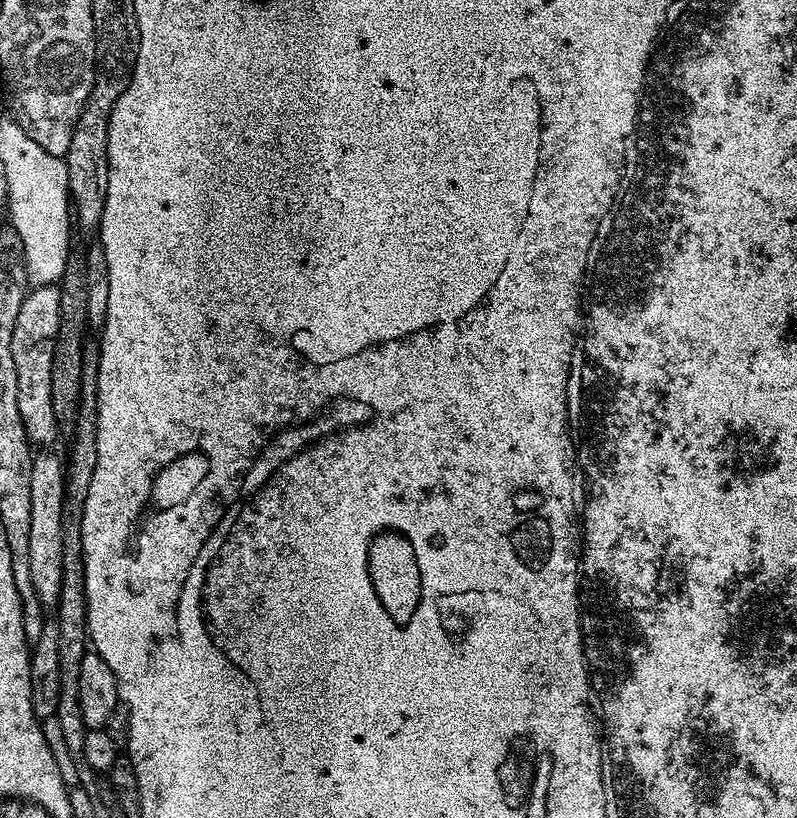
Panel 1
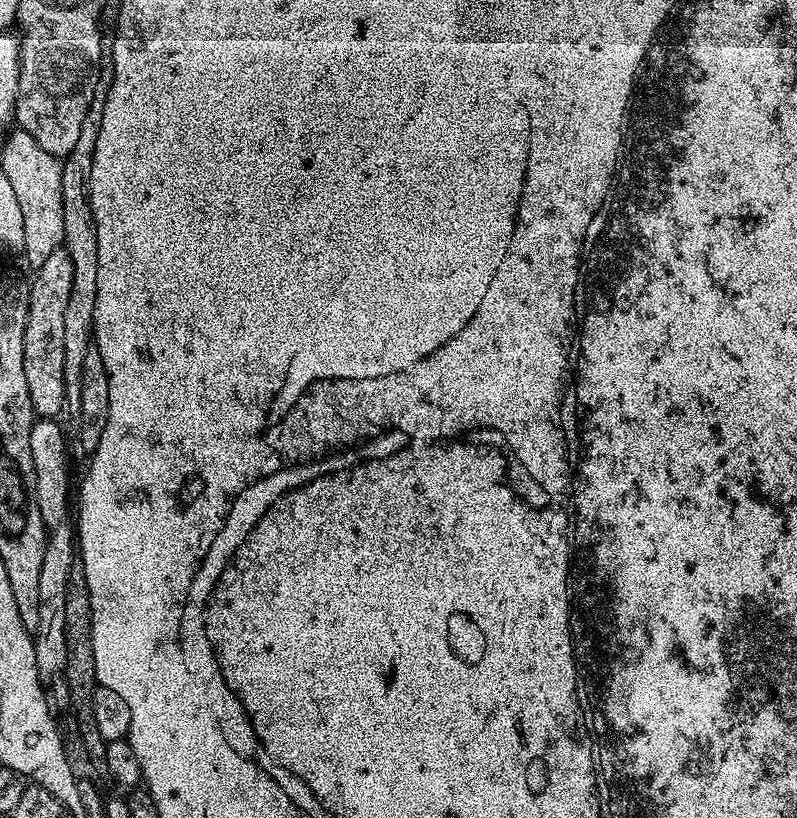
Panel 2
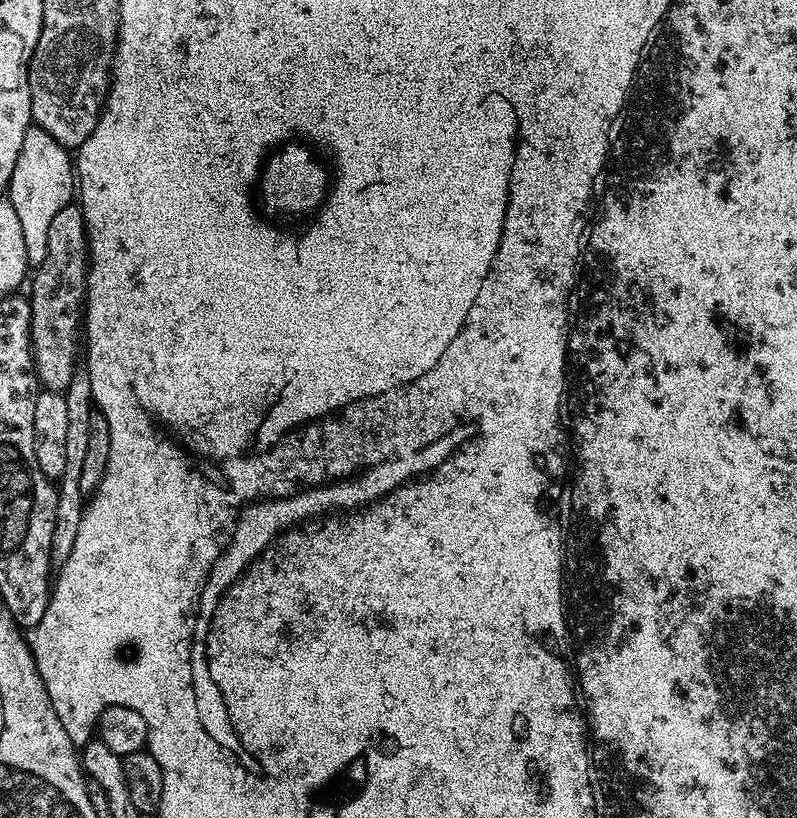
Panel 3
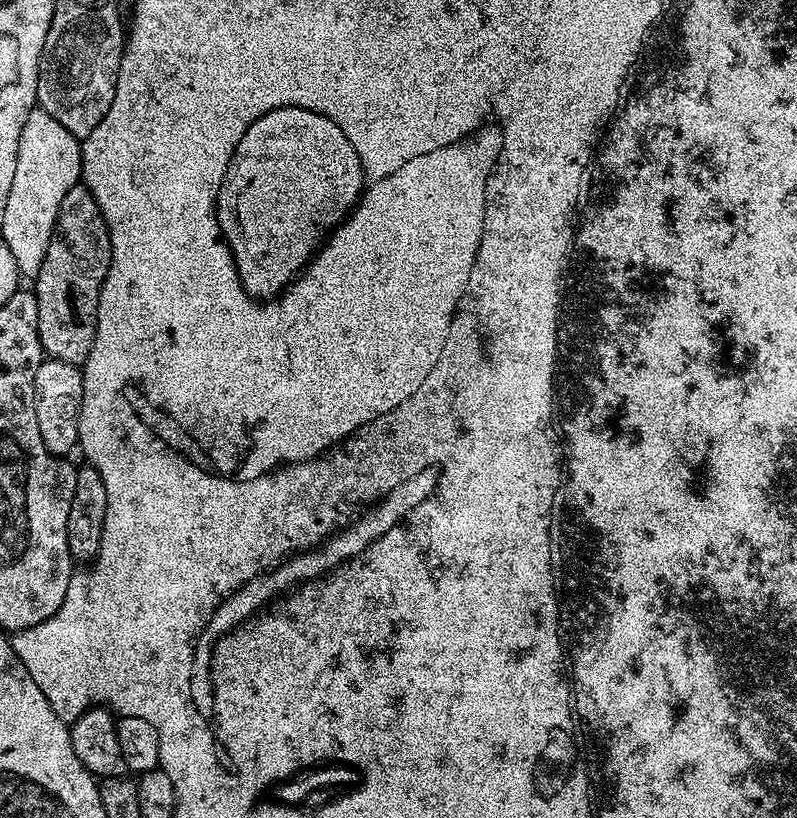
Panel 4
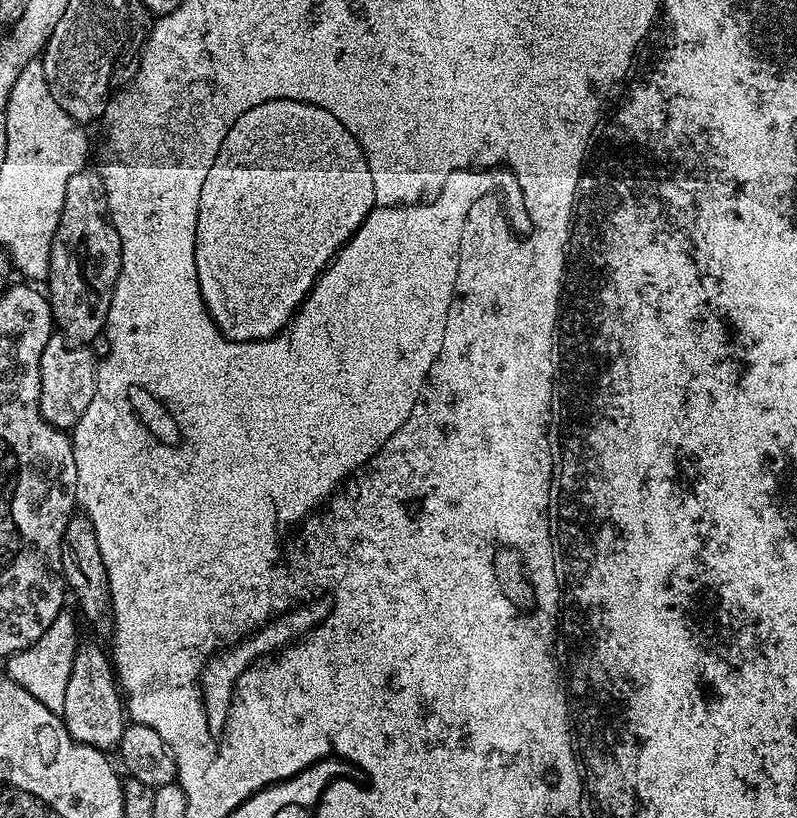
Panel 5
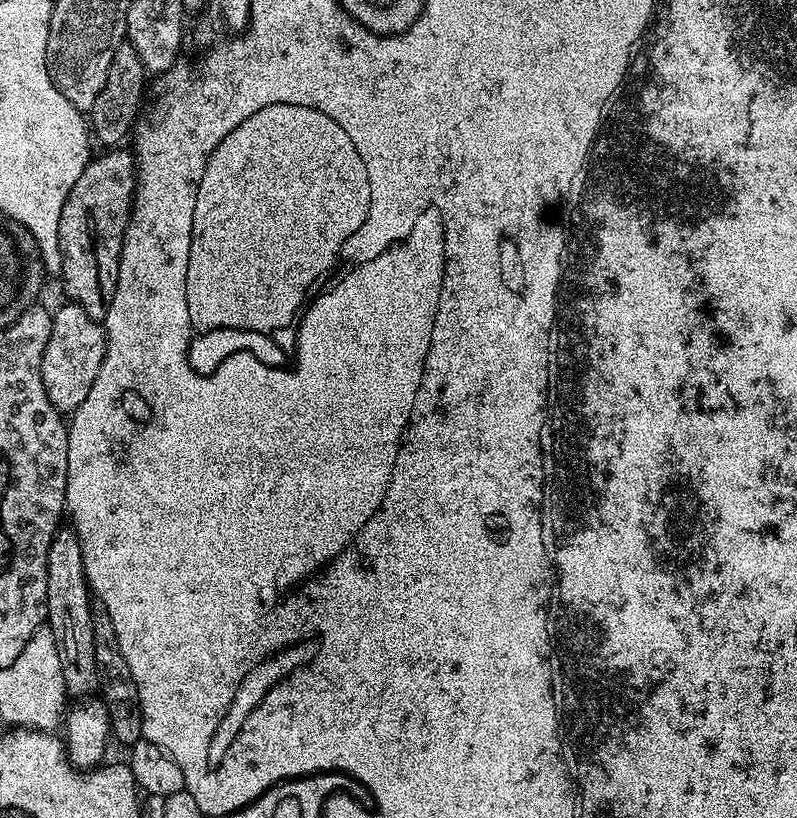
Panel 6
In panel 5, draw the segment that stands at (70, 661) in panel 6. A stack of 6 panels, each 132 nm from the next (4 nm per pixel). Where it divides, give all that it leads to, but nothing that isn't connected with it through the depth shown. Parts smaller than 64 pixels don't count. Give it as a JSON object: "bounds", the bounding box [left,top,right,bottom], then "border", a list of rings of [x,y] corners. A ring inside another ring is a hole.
{"bounds":[62,644,126,750],"border":[[[88,644],[85,648],[82,646],[76,648],[76,657],[73,659],[73,666],[70,670],[70,682],[66,682],[66,702],[62,719],[70,738],[74,738],[80,744],[94,746],[101,750],[119,749],[120,739],[126,727],[126,704],[122,699],[121,689],[118,687],[114,665],[110,659],[109,653],[104,652],[94,645]]]}

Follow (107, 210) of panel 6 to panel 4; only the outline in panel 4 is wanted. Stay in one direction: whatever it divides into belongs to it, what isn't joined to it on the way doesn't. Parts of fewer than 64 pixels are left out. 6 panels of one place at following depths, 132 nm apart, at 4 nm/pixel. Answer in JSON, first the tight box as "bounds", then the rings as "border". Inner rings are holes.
{"bounds":[34,182,112,365],"border":[[[76,182],[73,188],[63,189],[62,206],[58,206],[58,218],[52,231],[50,242],[42,249],[42,259],[38,274],[34,277],[34,291],[38,298],[38,338],[44,347],[47,359],[83,365],[90,354],[90,346],[94,346],[94,334],[98,322],[98,302],[102,282],[108,273],[112,261],[110,234],[106,226],[106,218],[102,218],[102,210],[85,188],[83,183]]]}

